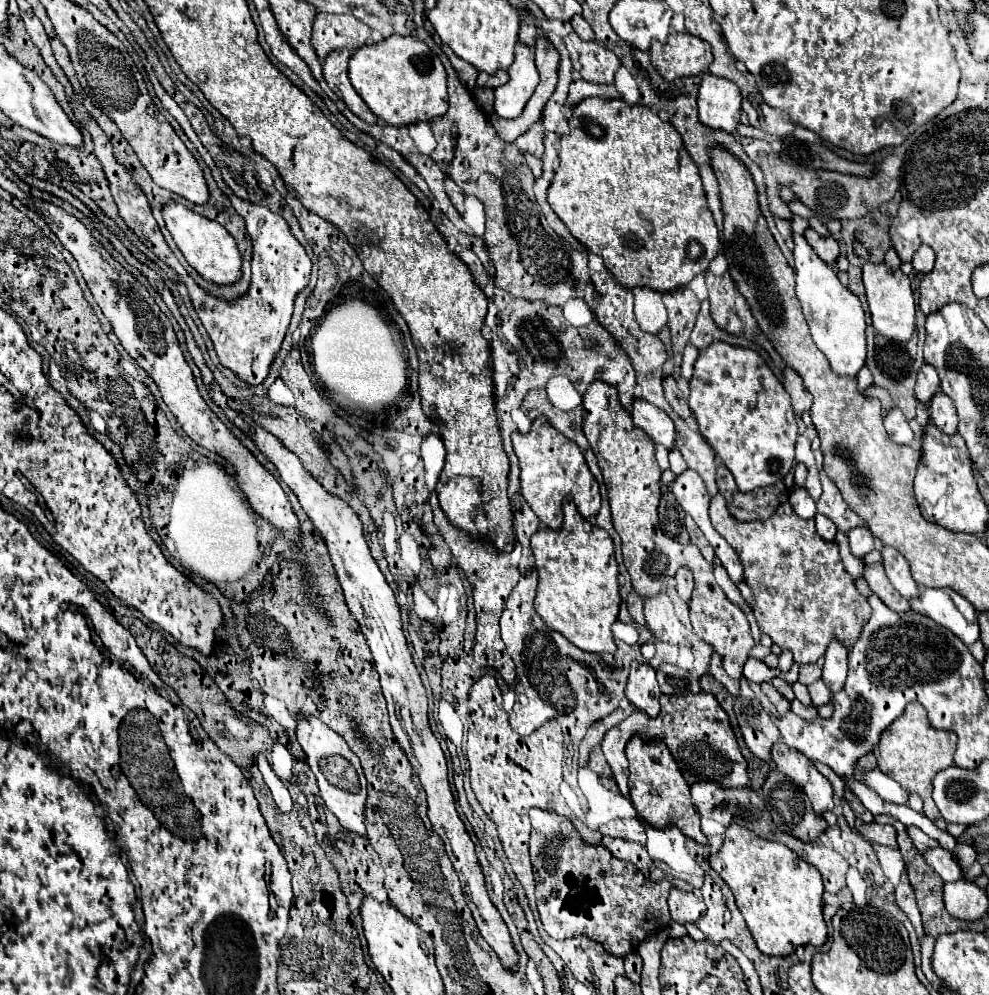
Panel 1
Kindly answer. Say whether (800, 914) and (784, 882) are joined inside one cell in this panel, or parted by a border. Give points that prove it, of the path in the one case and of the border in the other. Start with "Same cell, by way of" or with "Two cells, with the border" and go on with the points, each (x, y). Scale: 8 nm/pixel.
Same cell, by way of (794, 904)

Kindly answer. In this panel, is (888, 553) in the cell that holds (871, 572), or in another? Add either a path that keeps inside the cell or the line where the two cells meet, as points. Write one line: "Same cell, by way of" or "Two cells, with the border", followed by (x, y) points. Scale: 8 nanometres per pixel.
Two cells, with the border (882, 562), (886, 575), (895, 587), (895, 590), (903, 598), (910, 601)

